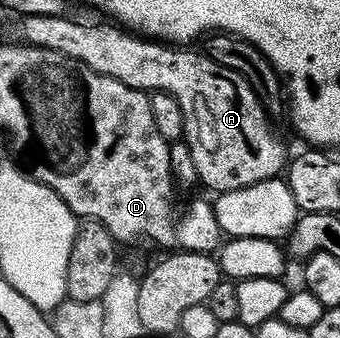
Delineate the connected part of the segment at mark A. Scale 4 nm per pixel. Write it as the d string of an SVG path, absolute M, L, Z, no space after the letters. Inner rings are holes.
M22 17L19 21L20 40L26 45L38 45L44 49L59 51L71 59L79 59L79 63L87 63L91 71L111 75L111 79L119 79L119 83L127 83L127 87L153 93L169 93L175 99L179 99L185 128L183 139L191 147L191 159L195 159L197 180L202 186L205 184L207 188L213 189L214 194L226 193L276 177L286 168L285 145L273 134L274 122L261 106L261 98L255 95L255 91L251 91L251 83L247 83L240 69L215 63L215 59L208 57L204 51L197 50L196 53L193 47L178 47L176 44L162 43L157 39L142 39L138 34L126 31L113 23L84 25L81 21L72 21L71 17Z

